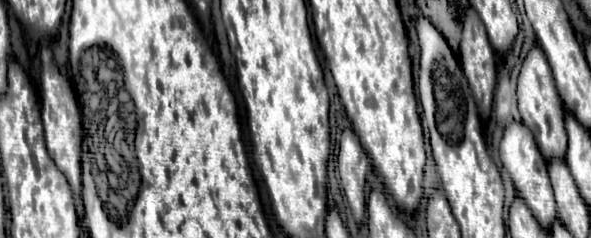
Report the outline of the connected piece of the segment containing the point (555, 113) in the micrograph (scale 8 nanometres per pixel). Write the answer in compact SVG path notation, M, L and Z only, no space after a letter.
M533 46L521 66L517 78L517 100L519 114L523 124L533 132L535 142L545 160L559 160L567 150L567 134L563 126L563 102L555 90L555 82L551 78L551 68L547 66L547 58L539 46Z

